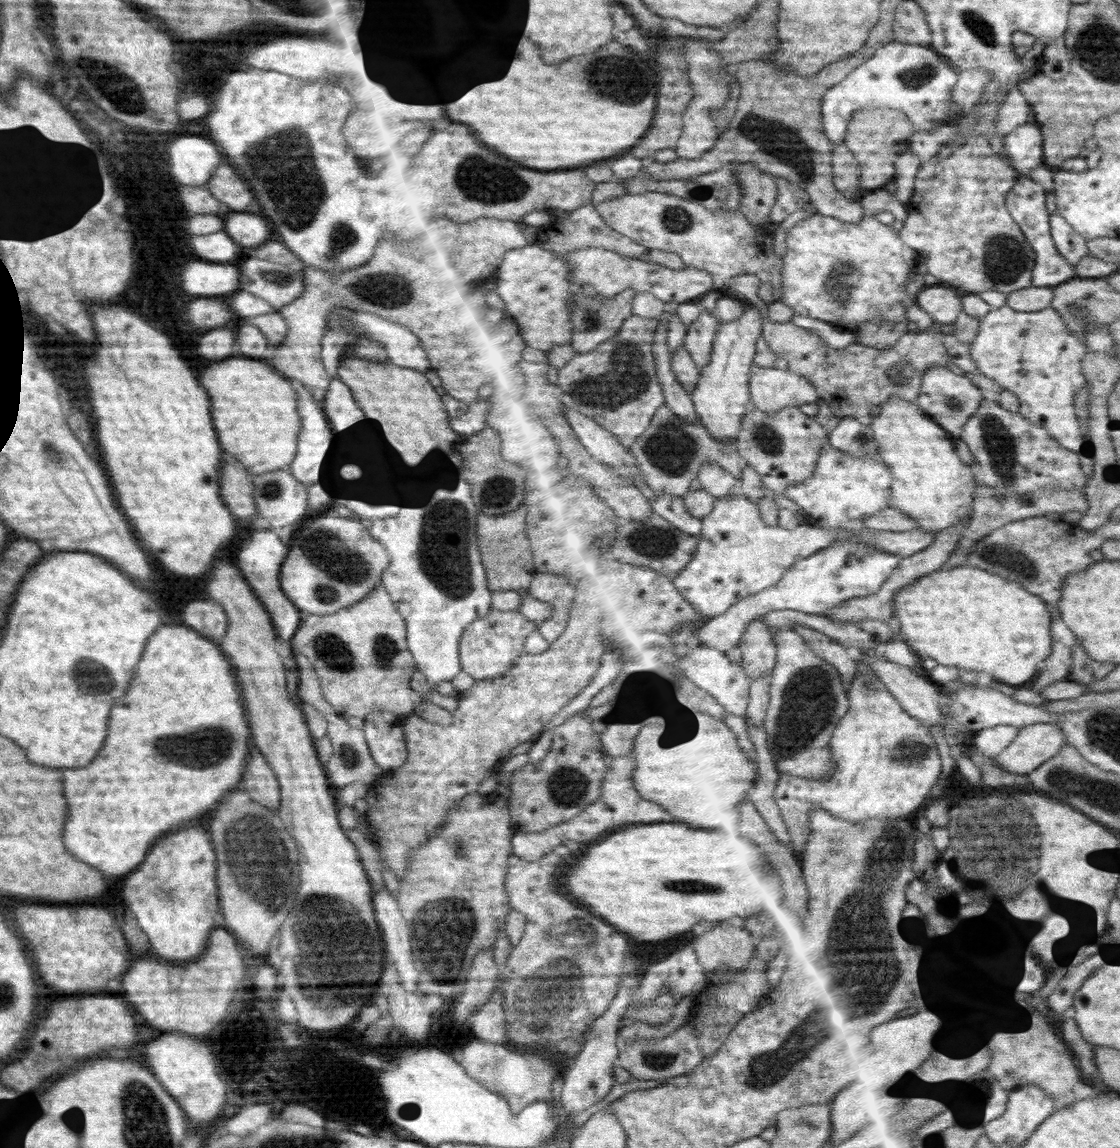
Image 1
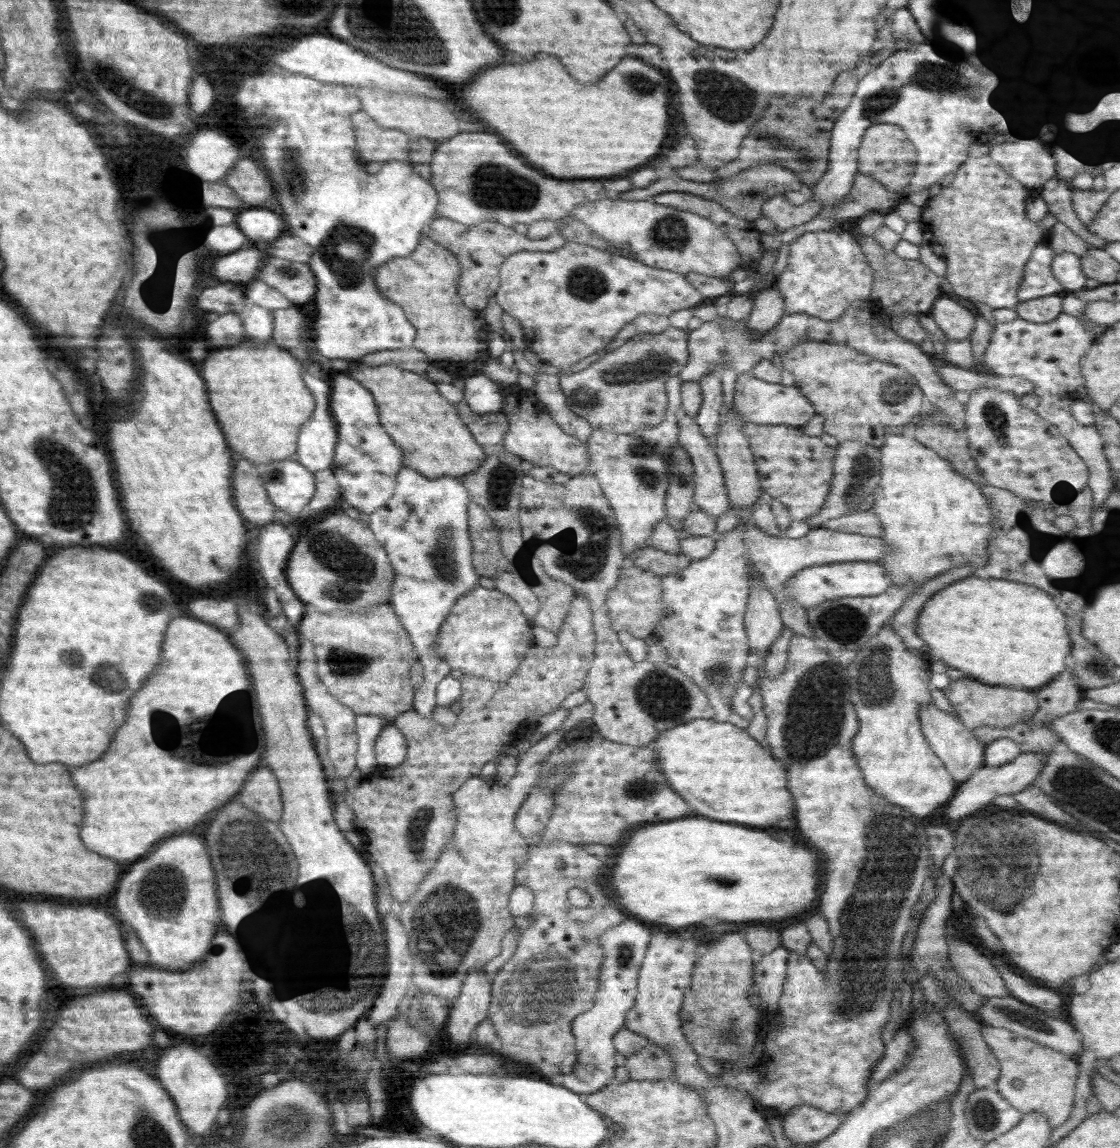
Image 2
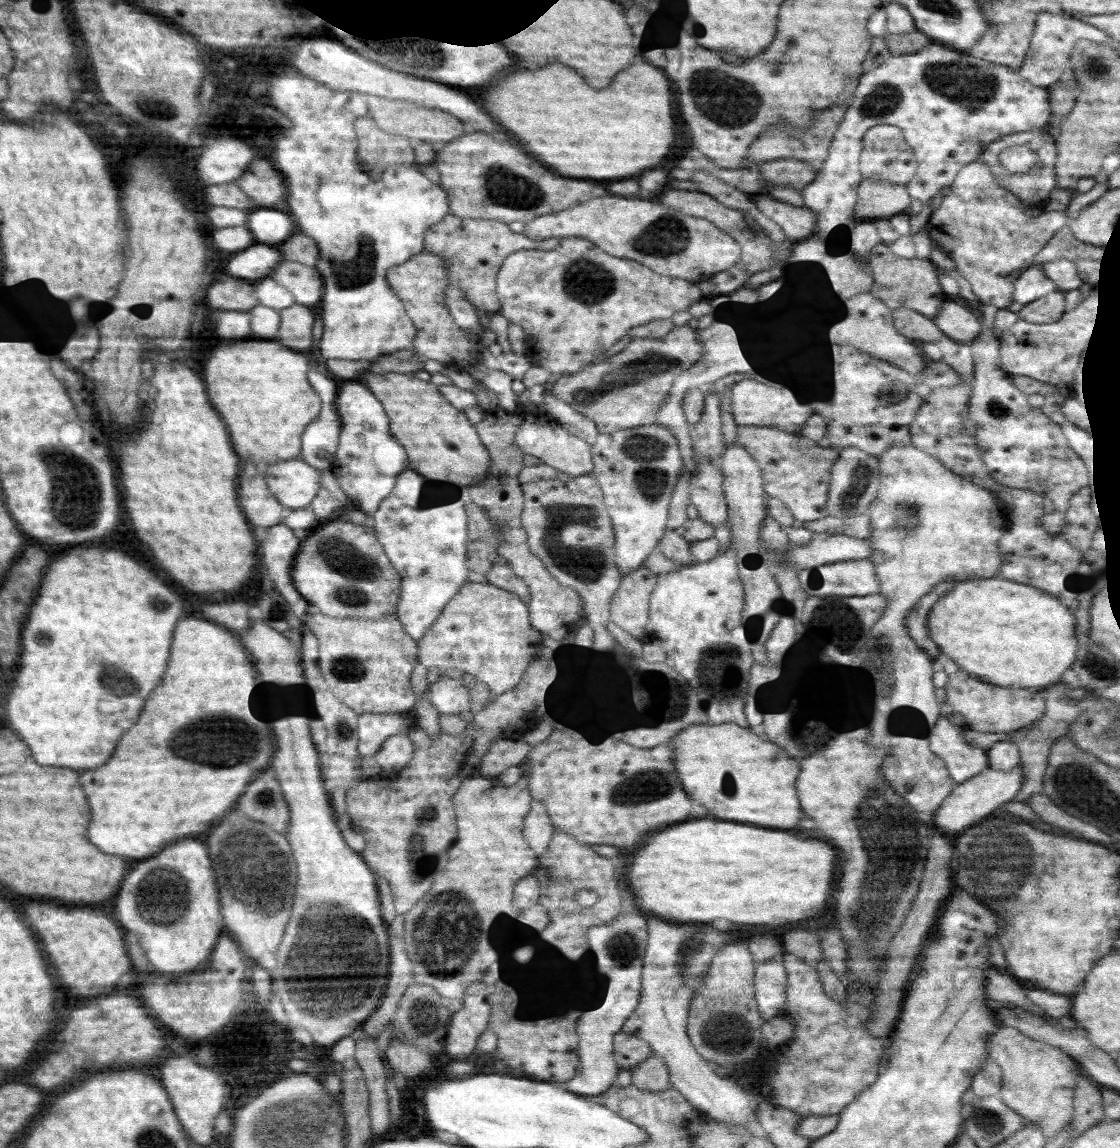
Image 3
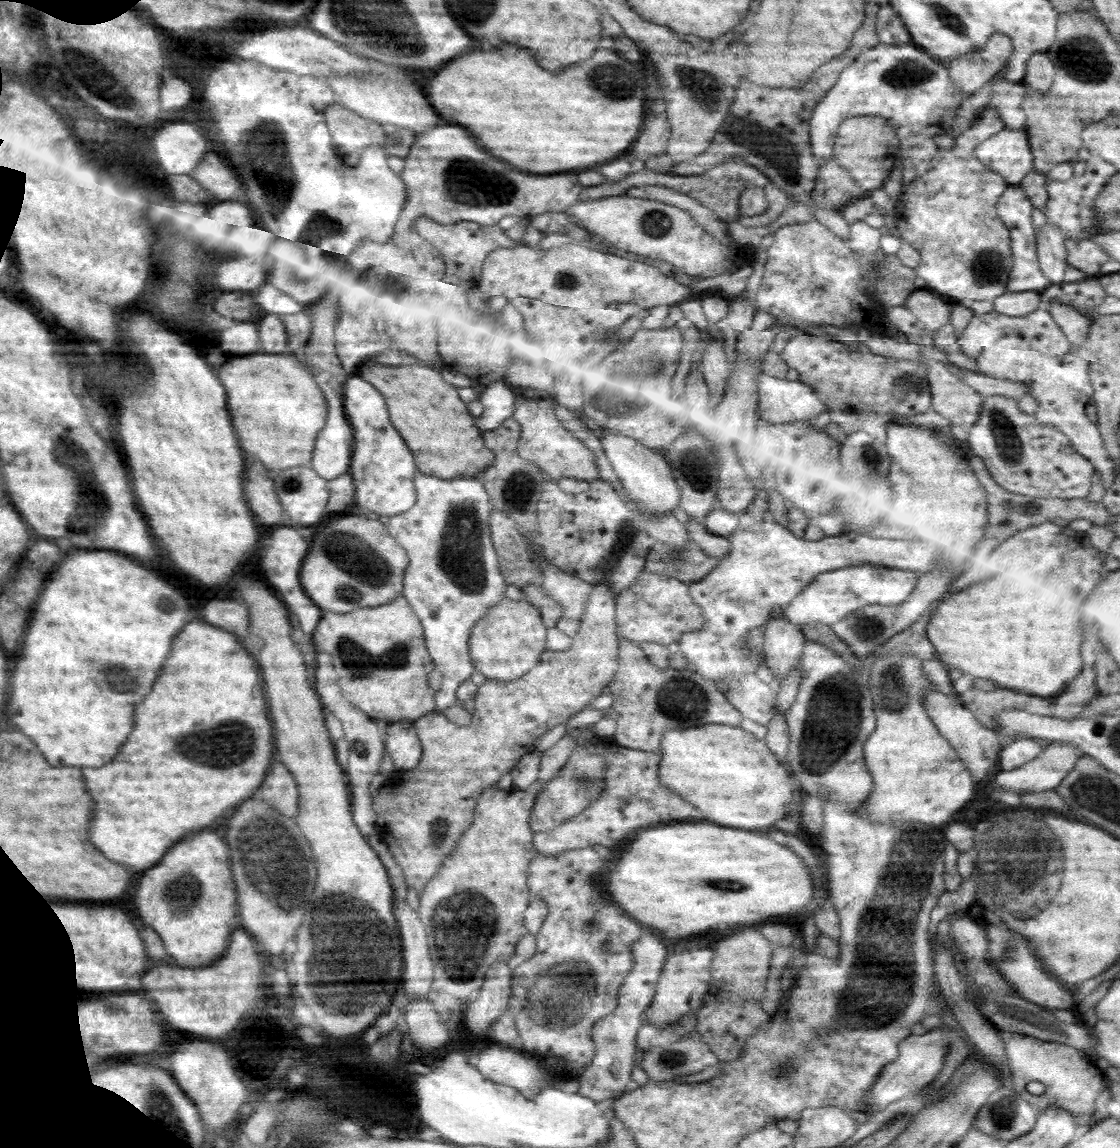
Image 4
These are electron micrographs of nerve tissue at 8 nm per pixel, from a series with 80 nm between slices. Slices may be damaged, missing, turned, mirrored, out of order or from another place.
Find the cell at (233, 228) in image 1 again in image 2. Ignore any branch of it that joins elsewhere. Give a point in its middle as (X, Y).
(261, 226)

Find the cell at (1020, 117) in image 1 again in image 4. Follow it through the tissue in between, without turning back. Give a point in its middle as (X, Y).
(949, 216)

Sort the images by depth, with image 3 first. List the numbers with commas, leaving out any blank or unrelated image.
3, 2, 4, 1

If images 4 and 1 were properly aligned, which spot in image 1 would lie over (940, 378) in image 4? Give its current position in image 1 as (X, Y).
(929, 370)

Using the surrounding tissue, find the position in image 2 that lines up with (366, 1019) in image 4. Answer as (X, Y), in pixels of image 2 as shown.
(346, 1014)

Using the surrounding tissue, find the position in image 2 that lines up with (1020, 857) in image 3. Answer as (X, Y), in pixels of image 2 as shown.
(1020, 857)

